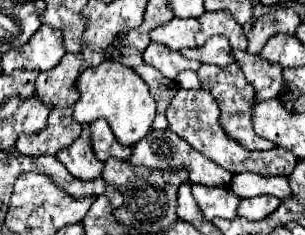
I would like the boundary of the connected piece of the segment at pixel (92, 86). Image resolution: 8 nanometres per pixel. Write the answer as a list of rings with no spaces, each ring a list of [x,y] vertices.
[[[103,60],[101,64],[87,68],[79,76],[77,88],[81,92],[81,98],[75,104],[73,116],[79,124],[87,124],[87,122],[105,118],[109,122],[113,134],[117,136],[119,144],[123,144],[123,146],[137,144],[151,130],[151,124],[155,120],[155,100],[149,94],[149,86],[135,70],[123,66],[115,60]]]

